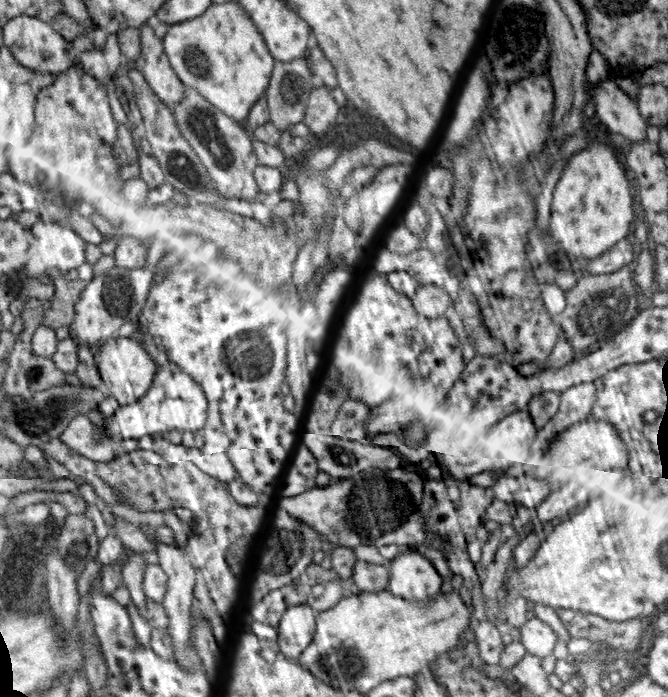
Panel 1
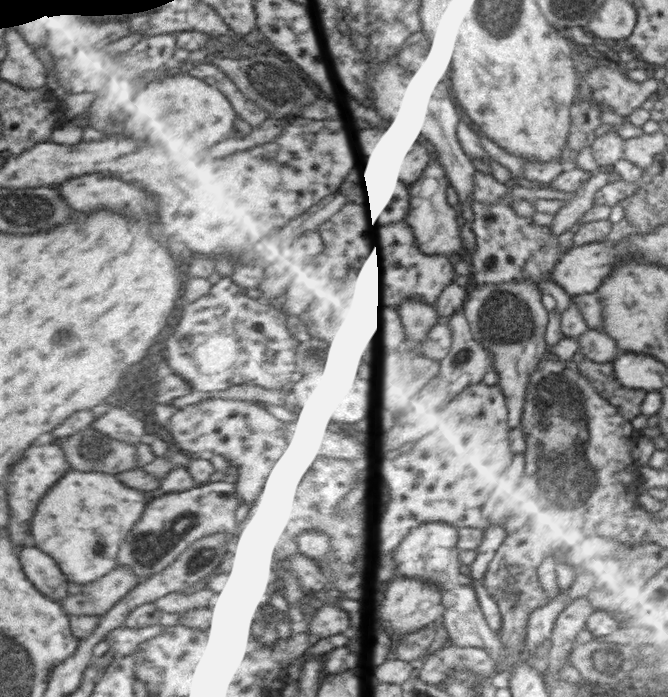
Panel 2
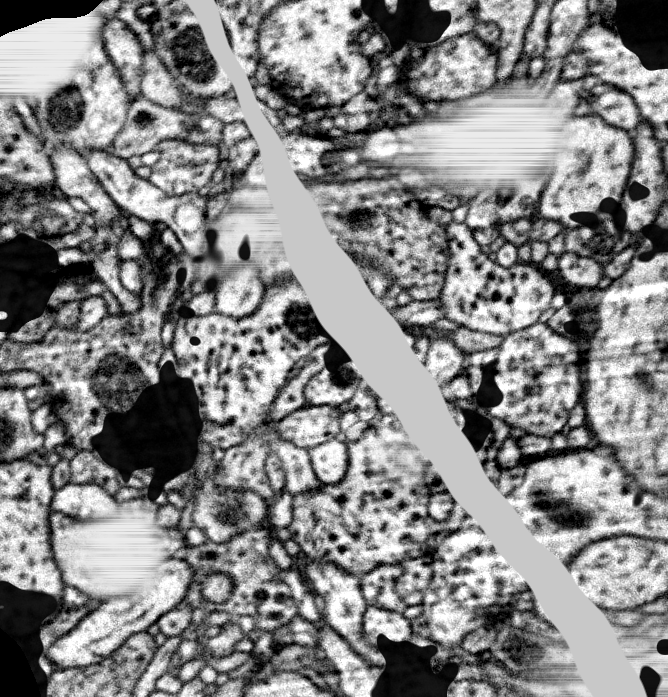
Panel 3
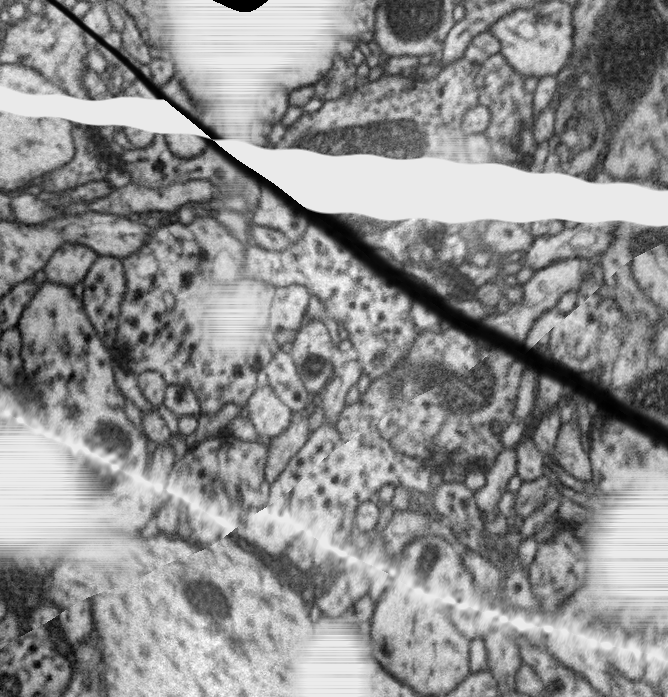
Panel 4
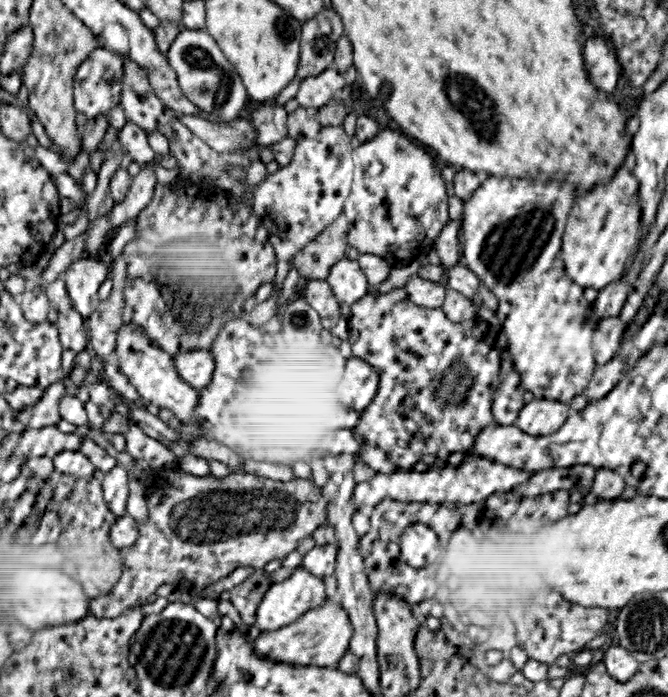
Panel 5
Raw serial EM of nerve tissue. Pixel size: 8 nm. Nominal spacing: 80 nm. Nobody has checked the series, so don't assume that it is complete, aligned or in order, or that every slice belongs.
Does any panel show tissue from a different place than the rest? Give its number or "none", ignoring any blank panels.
none

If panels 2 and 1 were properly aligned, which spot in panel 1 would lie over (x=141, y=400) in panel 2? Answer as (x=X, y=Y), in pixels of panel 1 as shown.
(x=347, y=134)

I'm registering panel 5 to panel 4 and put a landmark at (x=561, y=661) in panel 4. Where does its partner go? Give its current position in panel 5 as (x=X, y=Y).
(x=112, y=0)

